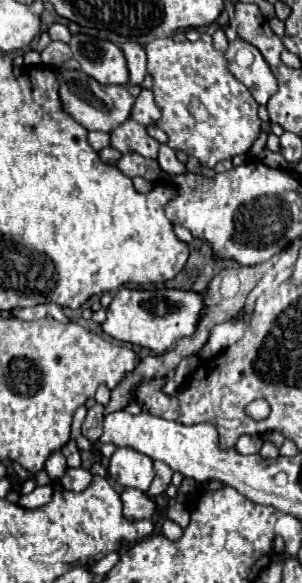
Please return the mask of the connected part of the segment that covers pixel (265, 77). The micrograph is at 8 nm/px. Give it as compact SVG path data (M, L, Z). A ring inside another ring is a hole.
M236 38L234 42L228 44L228 50L224 52L226 60L228 60L228 70L250 90L252 98L264 106L268 102L270 96L276 94L278 90L278 84L276 84L276 78L270 70L270 66L266 64L266 60L262 58L262 54L258 52L258 48L254 48L252 44ZM240 48L248 48L252 54L254 54L254 62L248 66L248 68L240 68L236 62L234 62L234 56Z

